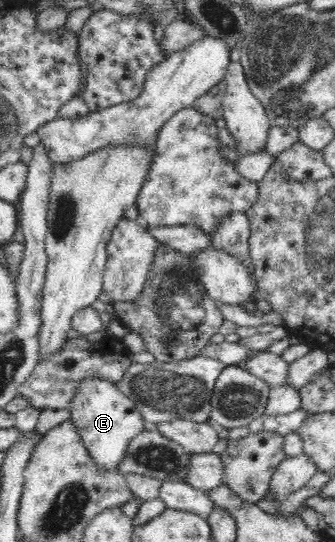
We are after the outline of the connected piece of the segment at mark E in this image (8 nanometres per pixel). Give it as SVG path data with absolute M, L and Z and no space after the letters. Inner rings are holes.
M89 379L81 381L76 396L70 402L70 408L71 419L97 468L103 472L117 472L120 462L126 456L130 440L145 430L145 418L135 408L134 401L110 381Z

